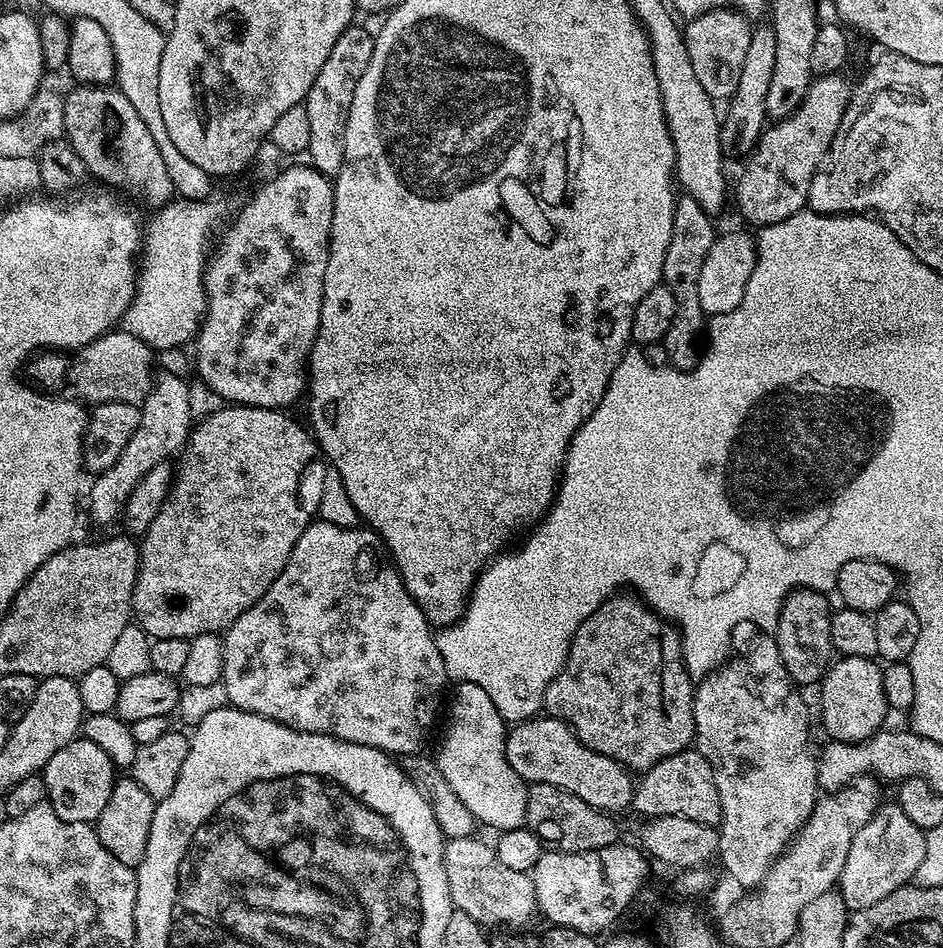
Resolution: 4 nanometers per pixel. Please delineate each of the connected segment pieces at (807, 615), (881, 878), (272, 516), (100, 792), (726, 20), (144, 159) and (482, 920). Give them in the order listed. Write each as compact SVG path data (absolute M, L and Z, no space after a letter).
M796 588L795 591L788 593L783 602L779 622L774 629L774 639L790 678L798 686L819 685L833 663L831 618L834 612L828 599L825 593L814 591L812 588Z
M881 803L870 822L866 822L866 826L854 834L854 842L850 842L850 854L846 854L846 866L838 885L844 905L857 912L866 906L874 906L874 902L882 902L882 898L894 894L894 890L903 888L913 879L925 852L925 831L910 821L899 804Z
M220 406L217 412L212 412L204 421L197 423L188 434L188 443L184 445L179 453L178 461L174 468L174 479L172 488L168 492L166 502L162 510L158 510L158 518L150 522L150 526L139 541L140 546L140 569L136 575L136 585L132 595L132 611L135 623L140 625L140 629L152 640L158 638L182 638L191 641L198 635L223 633L234 623L262 594L270 590L274 578L282 574L298 538L302 538L304 531L308 529L310 517L306 509L300 505L300 500L296 495L300 492L300 479L304 476L304 471L308 468L308 463L315 456L318 456L318 445L309 429L304 428L292 416L287 416L287 411L279 408L249 408L247 406Z
M77 738L62 746L62 750L46 762L42 777L47 792L46 803L58 818L62 818L62 822L92 824L110 799L110 790L114 790L118 779L118 769L101 748L94 746L94 742Z
M711 8L703 12L701 16L691 17L683 29L686 50L690 54L690 62L694 66L694 74L698 82L702 82L702 90L714 101L727 101L738 86L738 78L742 78L742 62L746 59L746 50L750 46L753 25L749 17L743 12L737 12L735 8Z
M76 86L73 89L64 96L64 136L74 154L82 158L88 176L113 184L108 185L113 189L125 188L152 210L163 208L174 196L169 171L133 103L116 86Z
M467 836L448 840L444 846L444 865L453 909L470 914L474 922L488 930L527 929L524 927L538 916L531 875L510 870L507 859L499 851L496 853L490 845L476 839Z

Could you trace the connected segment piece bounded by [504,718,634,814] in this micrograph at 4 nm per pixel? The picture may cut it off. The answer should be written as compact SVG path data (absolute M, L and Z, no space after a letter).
M540 719L520 720L517 728L507 729L504 738L506 758L524 781L558 786L582 798L582 802L594 806L599 812L617 814L631 805L634 776L629 769L614 758L587 748L562 721Z

